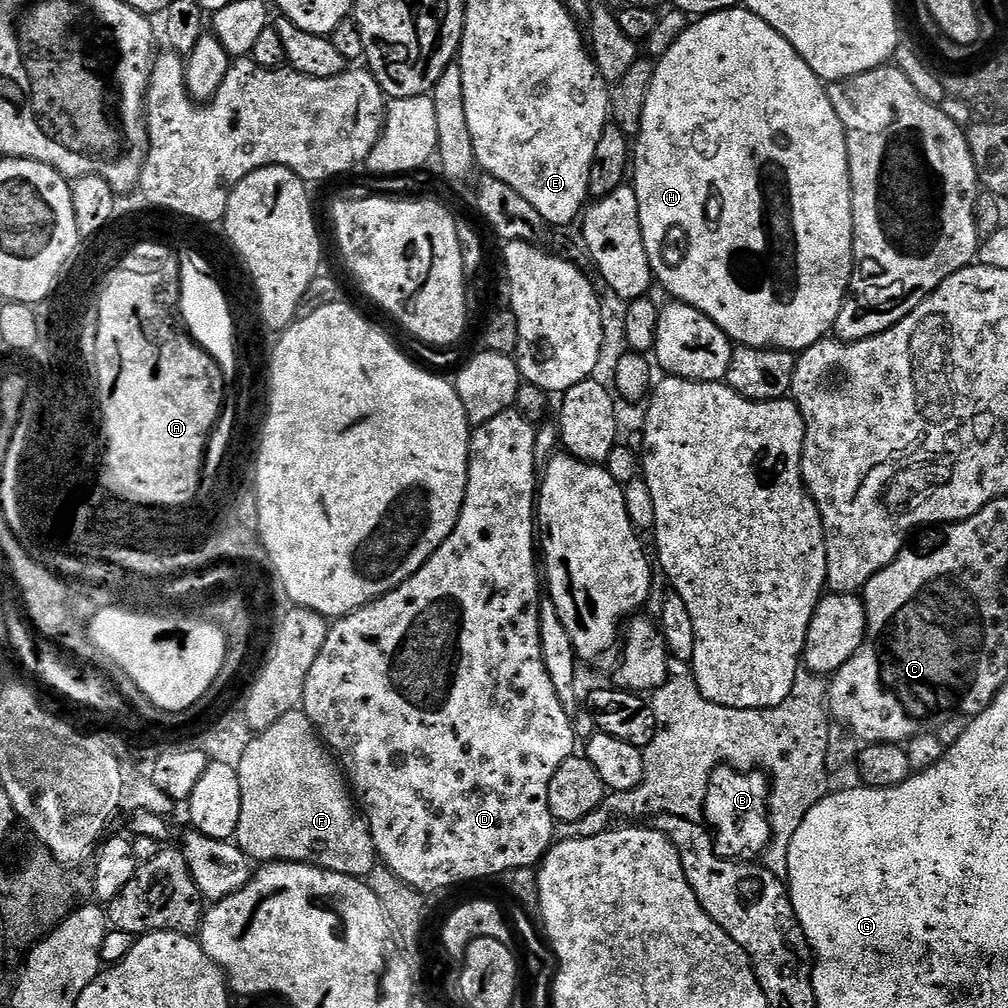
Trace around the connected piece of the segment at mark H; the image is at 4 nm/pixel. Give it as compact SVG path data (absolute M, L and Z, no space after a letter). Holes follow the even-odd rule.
M743 6L701 16L687 28L676 41L655 61L646 106L642 110L640 134L634 140L634 163L630 168L631 183L638 194L638 218L642 226L642 242L650 258L652 275L681 304L694 306L706 314L722 329L729 340L750 348L783 348L785 352L799 354L814 346L833 331L838 314L850 292L854 257L854 210L852 209L852 179L846 134L838 114L828 97L825 81L762 18ZM668 224L684 224L692 236L692 253L684 260L684 268L671 272L660 260L660 240Z

